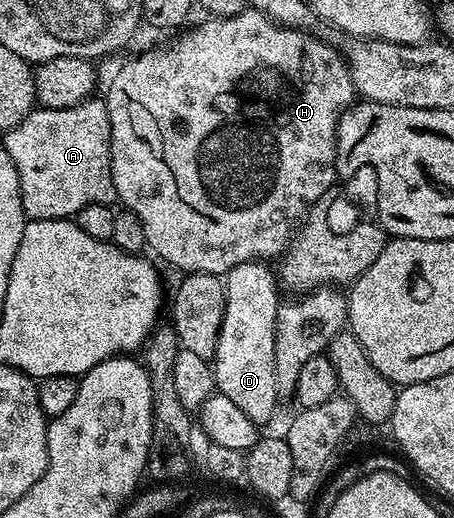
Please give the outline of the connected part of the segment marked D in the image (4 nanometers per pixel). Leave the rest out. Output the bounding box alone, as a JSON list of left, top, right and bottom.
[214,261,282,425]

